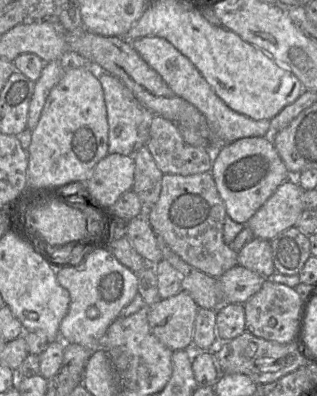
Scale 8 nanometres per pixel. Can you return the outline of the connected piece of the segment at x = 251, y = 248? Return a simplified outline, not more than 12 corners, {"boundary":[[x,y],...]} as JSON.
{"boundary":[[253,238],[238,265],[268,278],[275,273],[270,241]]}

